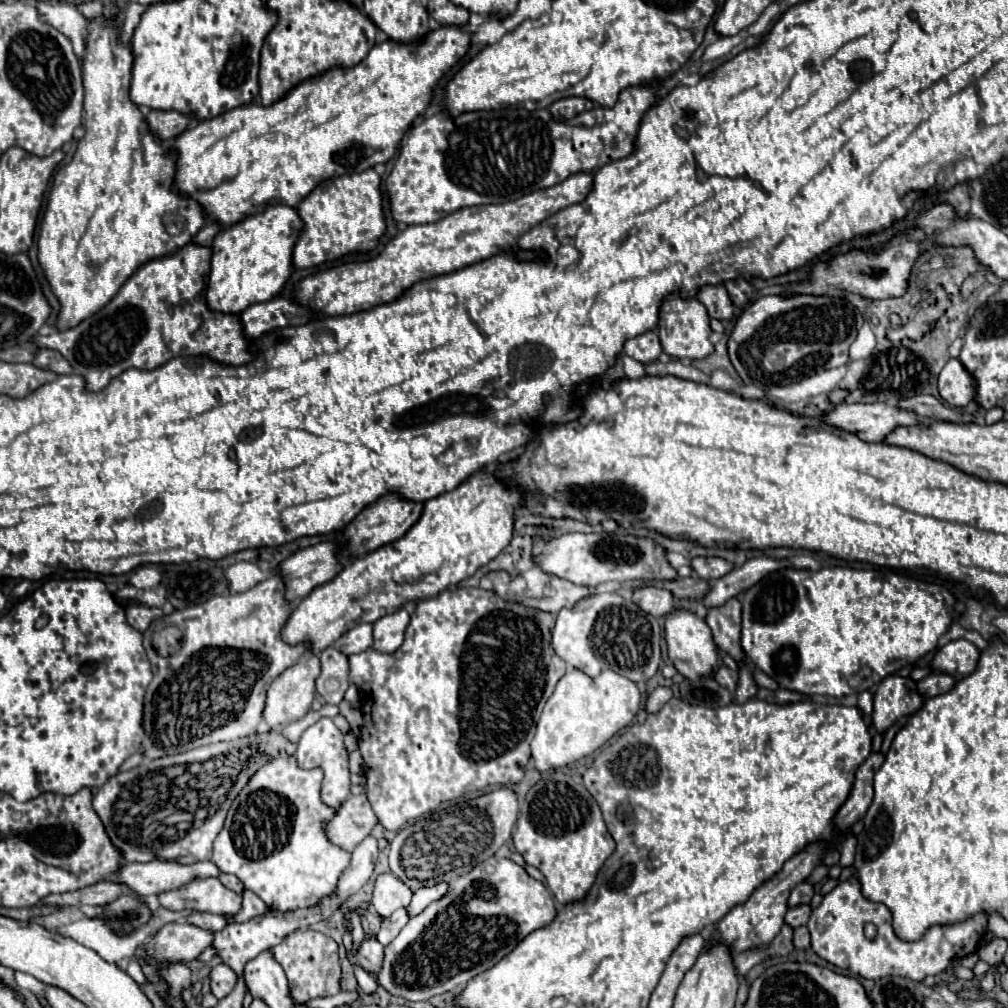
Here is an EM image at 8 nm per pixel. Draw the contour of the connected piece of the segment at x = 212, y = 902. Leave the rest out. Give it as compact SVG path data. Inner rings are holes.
M208 877L208 879L194 879L176 891L162 893L158 901L160 905L172 911L196 909L196 911L208 911L208 913L232 917L240 911L242 895L226 889L218 879Z

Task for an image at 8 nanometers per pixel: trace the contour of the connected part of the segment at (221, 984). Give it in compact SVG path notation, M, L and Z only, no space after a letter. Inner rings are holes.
M218 965L214 967L210 981L212 981L210 985L212 985L212 993L216 995L216 999L224 999L234 989L238 975L232 969L228 969L228 965Z

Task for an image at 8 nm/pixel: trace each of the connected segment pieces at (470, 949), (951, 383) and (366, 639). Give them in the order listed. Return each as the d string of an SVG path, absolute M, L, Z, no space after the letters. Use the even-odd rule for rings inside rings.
M494 855L494 857L488 857L488 861L482 861L482 863L476 865L470 873L466 873L466 875L462 875L462 877L450 881L448 891L446 891L446 895L444 895L442 899L432 901L420 915L416 915L416 917L412 917L412 919L408 921L408 925L398 933L398 937L386 947L386 957L384 957L382 969L380 969L380 973L376 973L374 977L376 977L376 981L378 981L386 991L390 991L390 993L396 995L396 997L406 997L408 1001L428 1001L428 999L432 999L434 995L442 995L442 993L446 993L446 991L452 991L452 989L456 989L456 987L466 985L470 979L474 979L474 977L480 975L482 971L486 971L486 969L490 969L492 965L496 965L496 963L498 963L500 959L504 959L526 935L530 935L534 929L540 929L540 927L548 925L548 923L554 919L554 915L556 915L556 907L554 907L552 899L548 897L546 887L544 887L540 881L536 881L534 877L530 877L530 875L524 871L524 867L516 865L516 863L514 863L512 859L508 859L508 857L496 857L496 855Z
M950 359L942 369L938 379L938 391L942 399L958 409L964 409L976 397L974 379L958 359Z
M360 623L356 627L352 627L350 631L346 631L336 643L334 647L346 655L352 653L362 653L372 645L372 625L370 623Z

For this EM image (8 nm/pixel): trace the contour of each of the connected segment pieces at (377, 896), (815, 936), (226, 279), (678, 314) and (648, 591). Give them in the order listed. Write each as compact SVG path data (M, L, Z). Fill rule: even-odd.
M384 873L376 879L372 905L380 917L390 917L396 909L406 907L412 899L412 891L392 873Z
M850 877L848 881L838 883L828 895L824 895L822 903L812 911L806 925L812 937L814 953L840 969L848 969L864 979L894 975L922 981L928 975L940 975L942 971L946 971L950 961L978 951L980 941L986 933L986 923L988 917L984 913L978 913L954 925L932 925L926 929L920 941L902 941L892 929L890 909L882 903L868 901L860 891L860 881L856 877ZM866 923L874 923L878 929L874 941L868 941L864 937Z
M270 205L258 215L224 227L212 241L212 269L208 275L206 299L210 309L222 313L242 313L248 305L276 297L290 279L292 251L304 223L294 207Z
M678 293L668 295L658 311L658 337L666 355L676 359L702 359L714 351L710 343L710 317L698 299L682 299Z
M660 587L636 589L632 601L654 617L670 615L674 611L674 603L676 603L672 593L668 593L668 589L660 589Z

